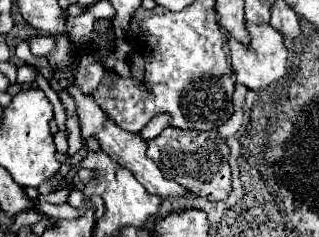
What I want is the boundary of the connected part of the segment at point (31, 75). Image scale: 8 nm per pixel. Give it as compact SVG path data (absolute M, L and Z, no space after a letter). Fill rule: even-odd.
M20 65L18 67L18 77L16 77L16 81L20 83L20 85L30 85L30 83L34 83L34 79L36 79L36 71L30 67L30 65Z

